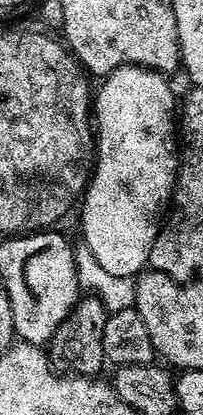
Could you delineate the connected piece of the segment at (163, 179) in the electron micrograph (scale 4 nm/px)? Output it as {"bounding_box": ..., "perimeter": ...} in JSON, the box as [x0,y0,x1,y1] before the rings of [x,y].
{"bounding_box":[79,66,179,278],"perimeter":[[[120,66],[104,75],[102,82],[105,83],[98,90],[96,87],[91,102],[97,129],[95,165],[79,206],[81,230],[85,233],[83,242],[111,276],[133,278],[149,266],[149,253],[177,184],[179,126],[175,115],[179,110],[179,98],[173,95],[165,78],[168,77],[164,73],[148,70],[146,66]]]}

